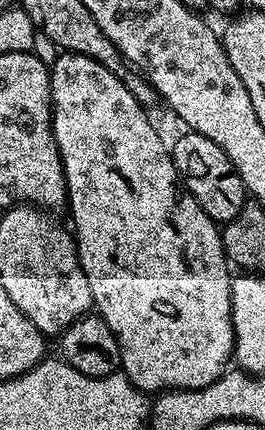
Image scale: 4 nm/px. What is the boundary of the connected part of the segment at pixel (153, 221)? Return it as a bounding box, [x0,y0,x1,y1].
[49,52,234,395]

